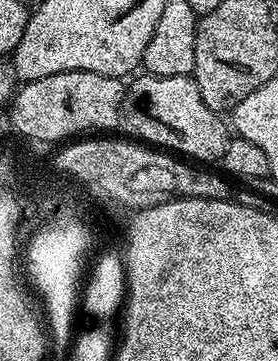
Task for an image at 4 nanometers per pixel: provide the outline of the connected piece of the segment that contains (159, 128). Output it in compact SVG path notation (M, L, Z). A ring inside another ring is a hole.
M139 76L132 85L127 85L124 93L123 123L128 123L141 141L161 150L179 154L192 162L219 161L229 142L230 132L226 124L224 129L218 113L202 102L195 79L192 76Z

